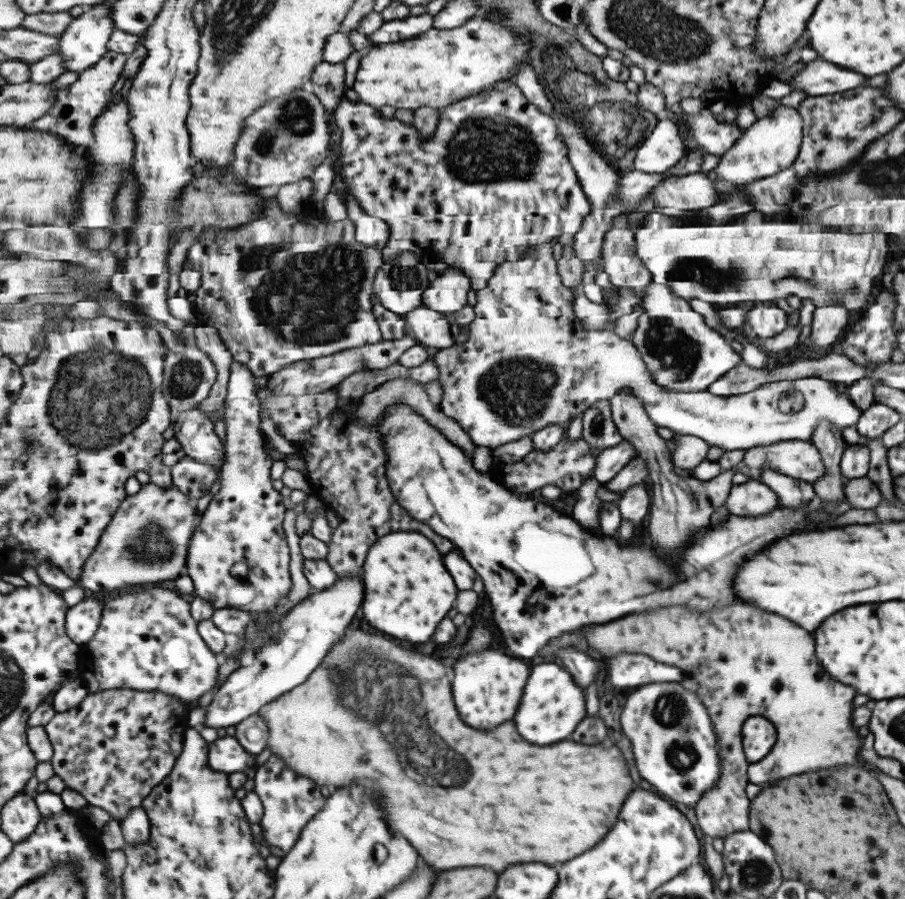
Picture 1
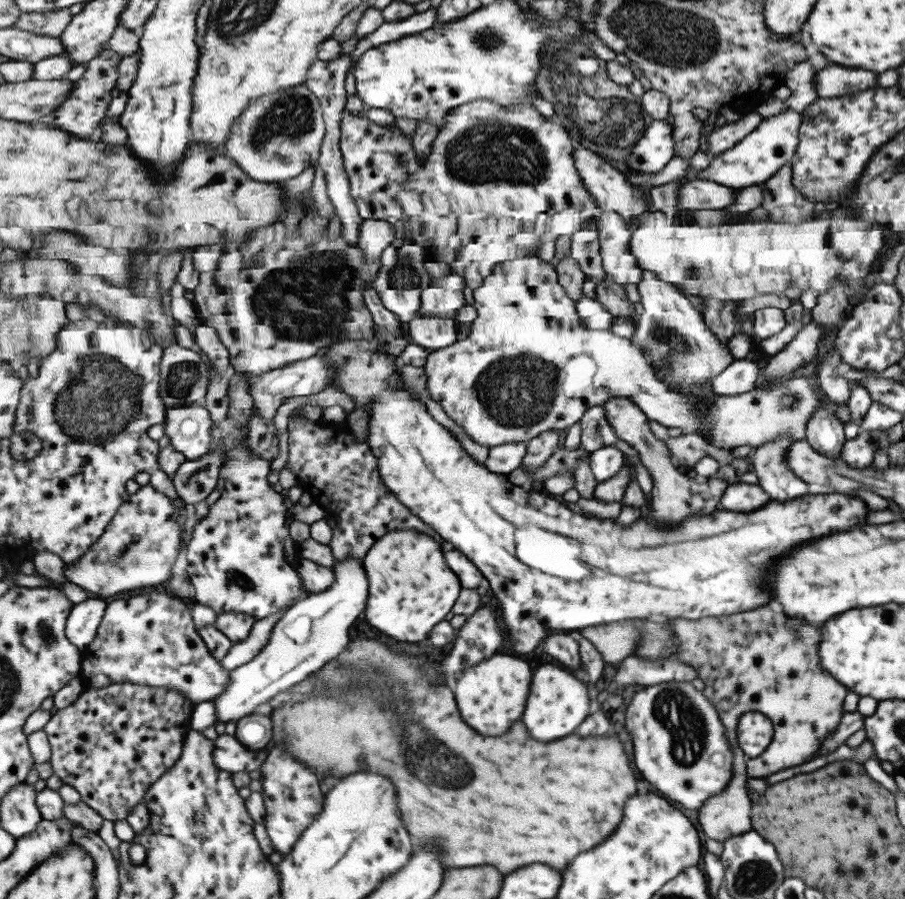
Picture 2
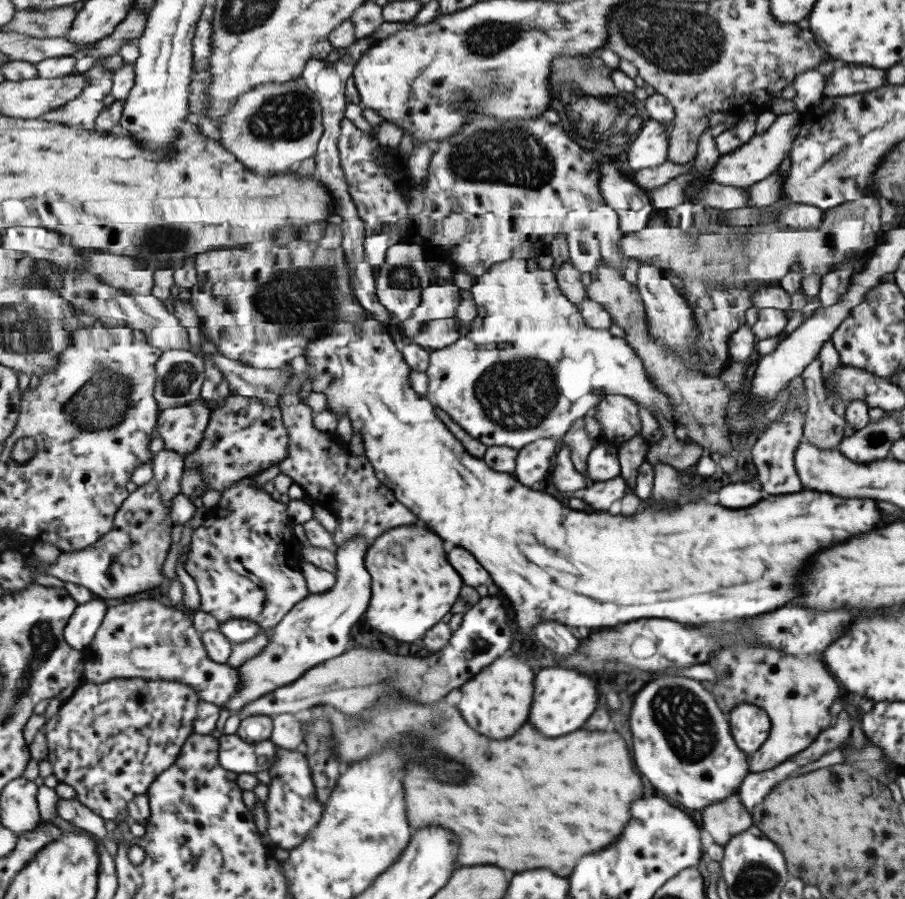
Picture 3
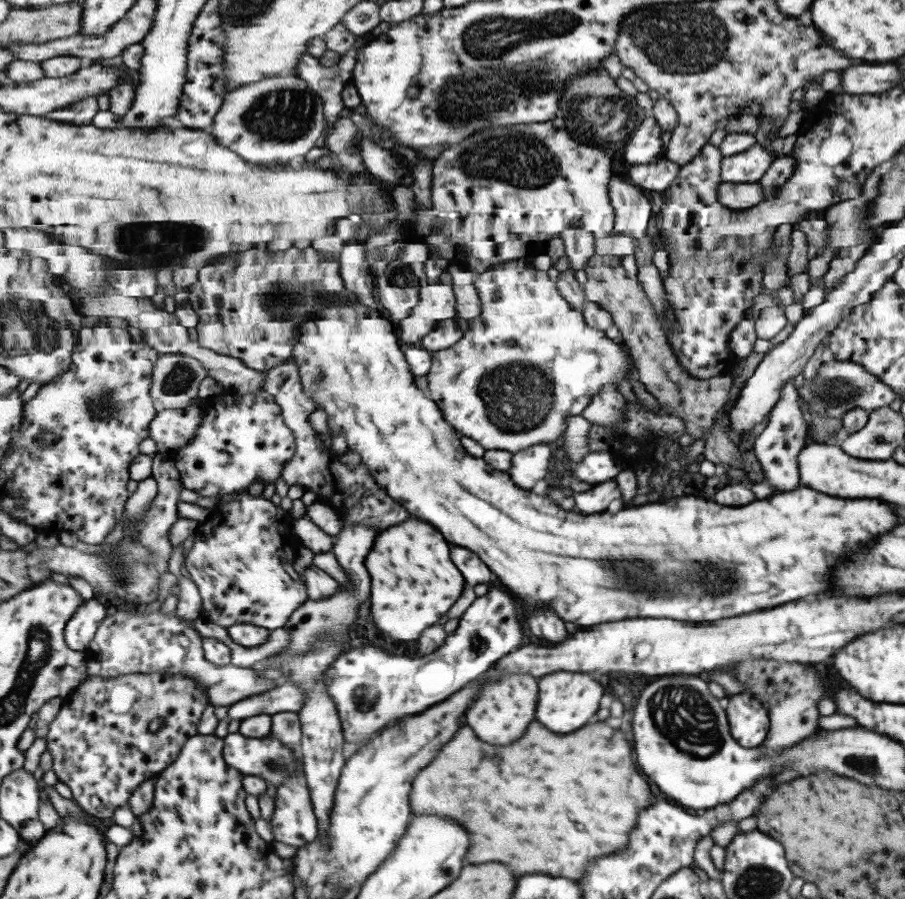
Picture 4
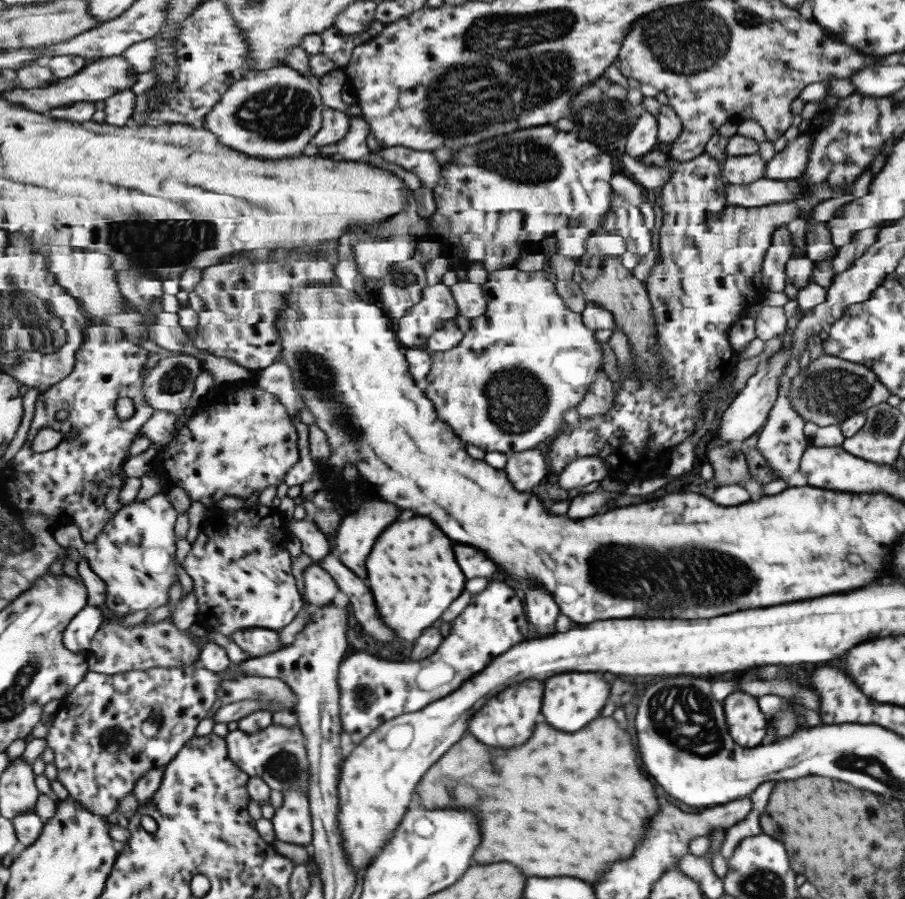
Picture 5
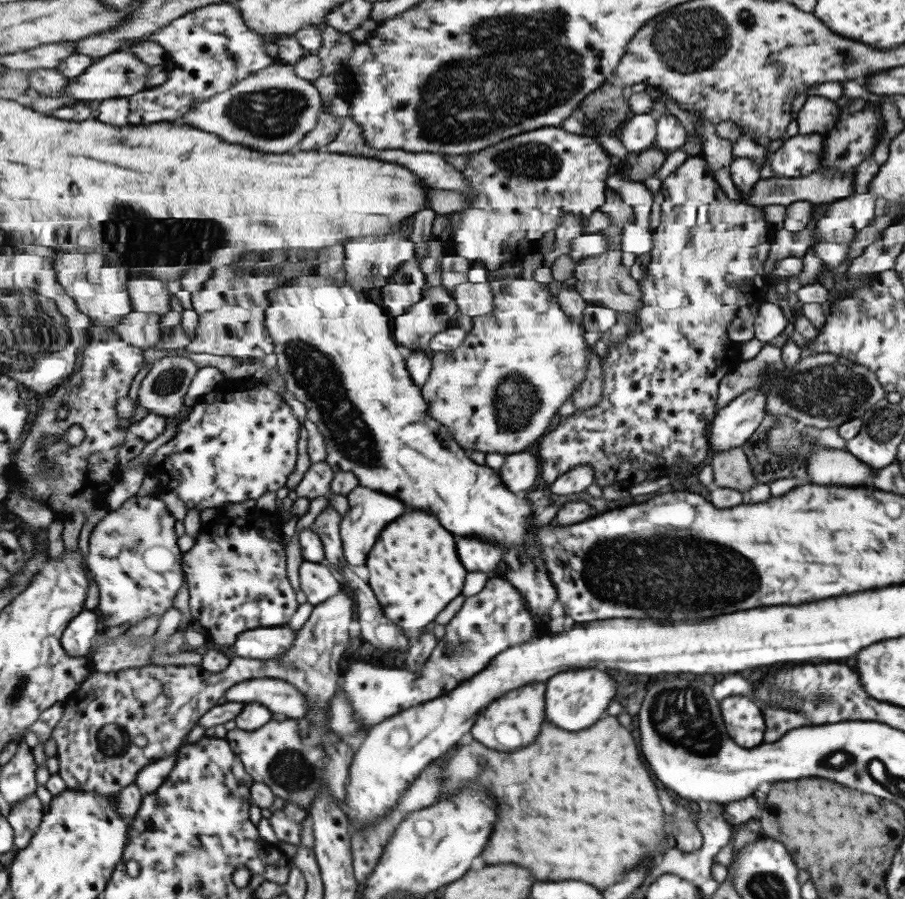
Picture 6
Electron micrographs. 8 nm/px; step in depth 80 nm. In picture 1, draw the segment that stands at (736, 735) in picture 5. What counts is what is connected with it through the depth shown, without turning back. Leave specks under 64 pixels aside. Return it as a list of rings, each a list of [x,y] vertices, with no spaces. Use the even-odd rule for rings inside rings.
[[[747,717],[740,728],[740,741],[748,762],[761,760],[771,750],[776,739],[774,726],[765,717]]]

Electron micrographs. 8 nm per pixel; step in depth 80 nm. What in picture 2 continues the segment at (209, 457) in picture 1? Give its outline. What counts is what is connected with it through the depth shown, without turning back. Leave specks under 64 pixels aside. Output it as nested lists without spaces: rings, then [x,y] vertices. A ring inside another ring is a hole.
[[[198,403],[168,409],[164,430],[175,450],[186,454],[188,460],[195,460],[213,452],[213,427],[211,414]]]

